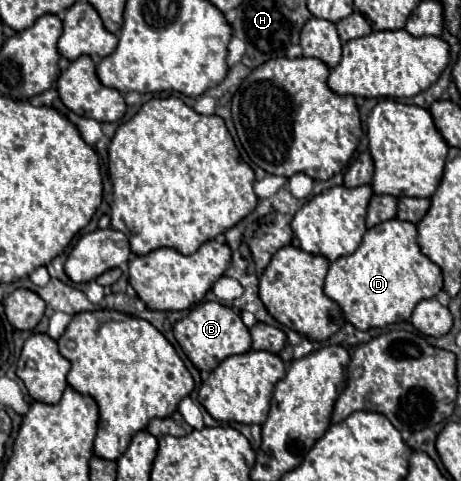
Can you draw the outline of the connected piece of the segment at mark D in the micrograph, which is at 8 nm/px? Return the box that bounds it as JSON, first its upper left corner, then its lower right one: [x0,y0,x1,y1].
[324,219,442,329]

